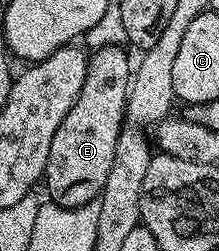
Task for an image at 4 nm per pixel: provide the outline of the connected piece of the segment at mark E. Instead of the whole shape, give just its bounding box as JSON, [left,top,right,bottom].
[44,47,132,207]

